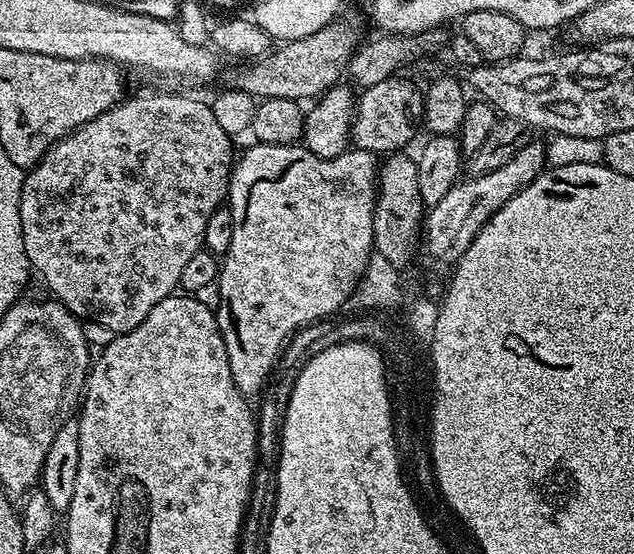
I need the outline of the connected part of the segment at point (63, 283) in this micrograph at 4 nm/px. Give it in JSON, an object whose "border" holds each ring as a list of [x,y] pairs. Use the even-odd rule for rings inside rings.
{"border":[[[161,92],[158,96],[133,96],[122,99],[111,110],[99,114],[99,118],[91,118],[83,127],[77,128],[72,136],[65,136],[55,142],[43,154],[38,164],[25,172],[25,181],[19,202],[19,222],[23,226],[23,250],[29,259],[30,269],[45,279],[52,295],[61,301],[68,312],[86,321],[94,320],[102,324],[109,334],[120,334],[135,330],[163,298],[174,295],[178,291],[183,266],[191,259],[191,254],[202,251],[205,243],[205,231],[211,214],[226,203],[229,195],[229,175],[233,172],[235,151],[234,137],[220,128],[215,119],[212,103],[196,100],[193,96],[172,96],[169,92]]]}

